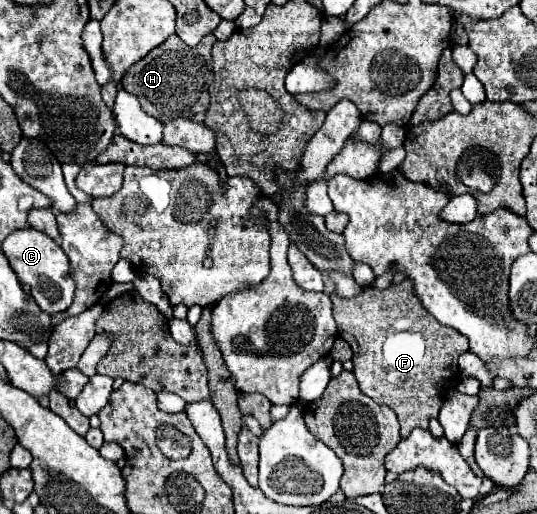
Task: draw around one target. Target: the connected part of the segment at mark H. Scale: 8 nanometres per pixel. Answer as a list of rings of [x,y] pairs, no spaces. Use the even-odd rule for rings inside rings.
[[[172,35],[126,71],[122,77],[124,91],[136,95],[142,111],[156,117],[160,123],[168,123],[176,117],[192,119],[204,113],[208,109],[208,87],[214,77],[210,57],[214,41],[214,35],[206,35],[196,47],[188,47],[178,35]]]

